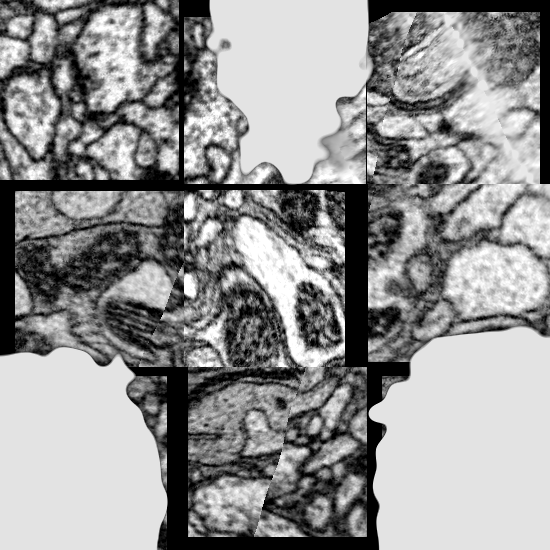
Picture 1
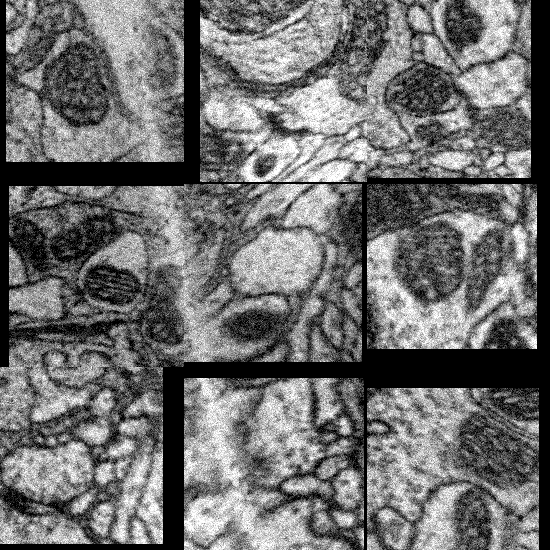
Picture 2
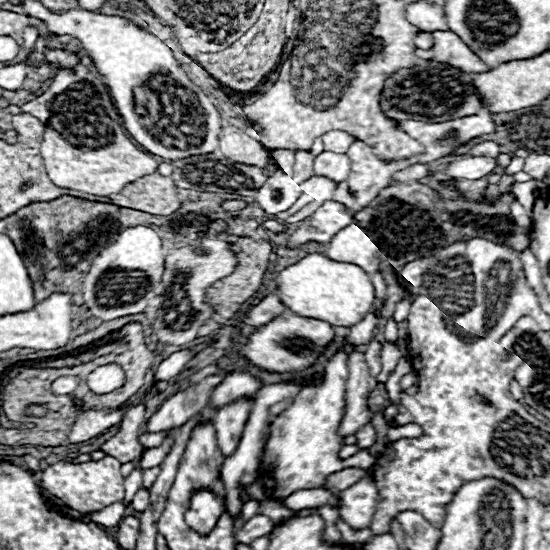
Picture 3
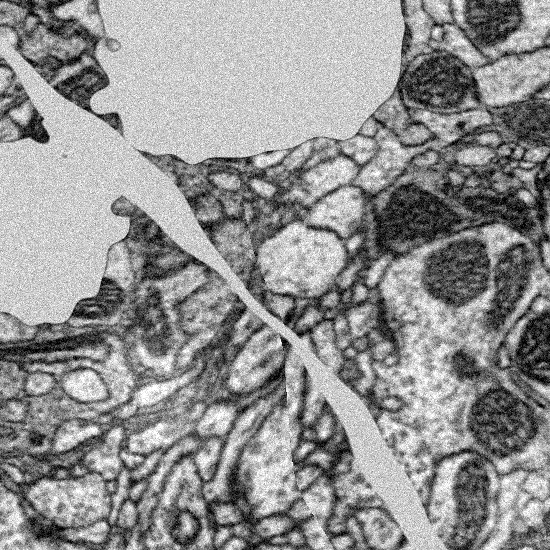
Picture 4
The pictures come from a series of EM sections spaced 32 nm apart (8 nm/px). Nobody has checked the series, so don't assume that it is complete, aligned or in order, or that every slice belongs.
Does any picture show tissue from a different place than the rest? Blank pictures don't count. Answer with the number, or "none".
none

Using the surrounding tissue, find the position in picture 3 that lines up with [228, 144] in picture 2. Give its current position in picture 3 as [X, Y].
[244, 174]

